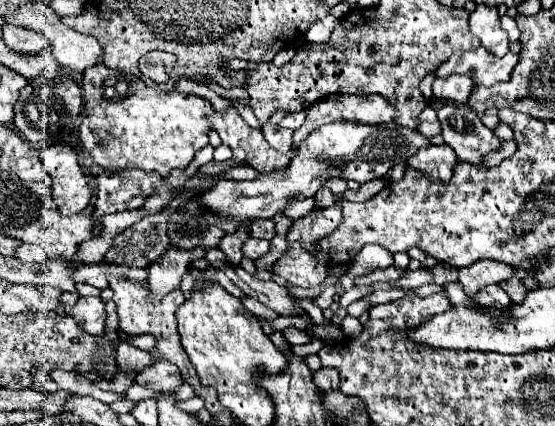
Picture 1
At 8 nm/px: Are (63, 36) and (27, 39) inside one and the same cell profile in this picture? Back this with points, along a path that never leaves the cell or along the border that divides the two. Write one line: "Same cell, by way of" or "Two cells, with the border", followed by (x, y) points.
Two cells, with the border (6, 23), (40, 31), (48, 38), (49, 45)

